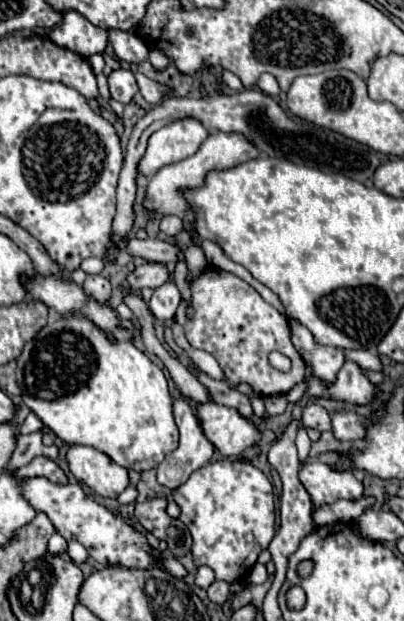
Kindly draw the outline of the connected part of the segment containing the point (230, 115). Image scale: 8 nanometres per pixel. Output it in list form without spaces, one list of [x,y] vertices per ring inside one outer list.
[[[247,89],[239,91],[233,95],[211,95],[209,99],[189,99],[189,97],[169,97],[165,99],[159,107],[151,109],[143,119],[137,121],[131,139],[127,143],[125,151],[125,163],[119,175],[119,185],[117,185],[117,215],[113,221],[113,231],[115,231],[115,241],[125,239],[133,231],[133,201],[135,201],[135,175],[137,175],[137,163],[145,153],[147,139],[151,133],[157,129],[185,119],[193,117],[201,121],[207,129],[217,129],[223,133],[245,133],[257,149],[261,149],[263,157],[277,157],[277,159],[287,159],[293,161],[295,165],[305,165],[313,169],[321,169],[323,173],[341,173],[345,177],[351,177],[355,181],[365,183],[367,179],[373,177],[375,169],[379,167],[379,157],[375,155],[373,149],[367,145],[361,145],[349,137],[343,137],[331,129],[317,127],[307,121],[297,121],[291,119],[269,95],[265,95],[259,89]]]

